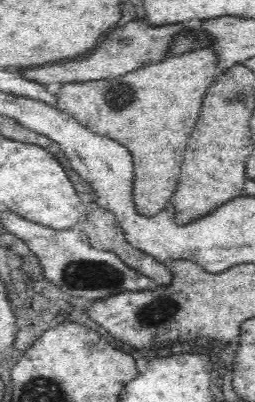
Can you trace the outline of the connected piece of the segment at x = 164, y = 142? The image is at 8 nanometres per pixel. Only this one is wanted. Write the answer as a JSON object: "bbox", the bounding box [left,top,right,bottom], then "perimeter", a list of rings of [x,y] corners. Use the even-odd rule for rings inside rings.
{"bbox":[55,48,220,216],"perimeter":[[[201,48],[171,56],[159,63],[146,65],[121,77],[63,84],[56,93],[58,100],[55,106],[63,113],[75,118],[91,132],[110,137],[131,151],[135,161],[133,201],[139,214],[154,216],[167,207],[169,199],[173,197],[179,183],[179,171],[181,171],[189,133],[197,123],[205,93],[211,81],[220,72],[217,63],[219,58],[213,48]]]}

